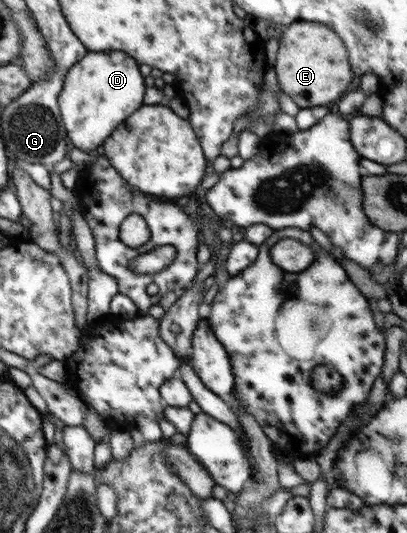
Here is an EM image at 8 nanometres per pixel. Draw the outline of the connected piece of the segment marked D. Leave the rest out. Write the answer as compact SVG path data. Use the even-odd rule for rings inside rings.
M125 51L87 52L65 74L61 92L61 113L65 121L70 146L95 154L95 148L103 144L114 130L143 104L145 80L139 65Z

